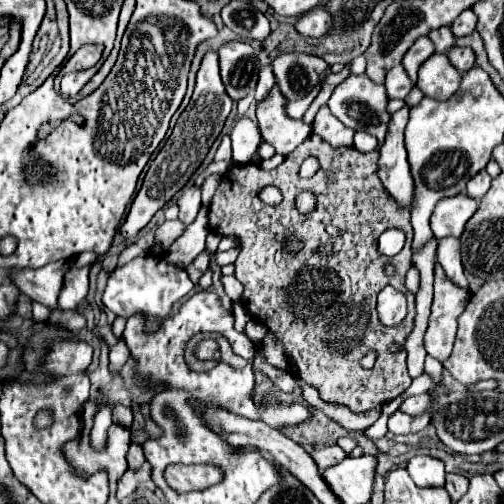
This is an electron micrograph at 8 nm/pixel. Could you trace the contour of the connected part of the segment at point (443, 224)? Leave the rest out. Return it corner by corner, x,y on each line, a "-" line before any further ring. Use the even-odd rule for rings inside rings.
466,194
458,196
448,196
438,200
432,218
430,218
430,228
436,238
444,236
460,236
466,222
472,218
472,214
478,210
478,204
474,198

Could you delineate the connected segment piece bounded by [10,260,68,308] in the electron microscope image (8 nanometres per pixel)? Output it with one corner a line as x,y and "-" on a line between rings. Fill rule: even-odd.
58,260
52,264
46,264
44,268
32,270
32,268
22,268
10,270
10,280
18,286
18,290
32,300
54,308
58,292
62,288
62,278
68,272
68,262

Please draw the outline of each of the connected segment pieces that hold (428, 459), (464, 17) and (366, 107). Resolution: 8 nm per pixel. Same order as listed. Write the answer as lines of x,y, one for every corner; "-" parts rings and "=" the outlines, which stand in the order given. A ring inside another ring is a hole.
414,456
408,462
408,474
416,486
444,486
444,462
432,456
=
464,10
454,22
452,22
452,32
454,32
454,38
460,38
460,36
468,36
474,28
476,28
476,16
472,10
=
362,74
362,76
348,76
344,82
340,82
328,100
328,108
344,126
348,126
352,130
372,132
372,124
374,124
372,136
376,136
378,142
382,144
384,136
386,136
386,124
390,120
390,114
386,112
386,102
388,102
386,88
380,84
374,84
366,74
-
372,118
374,118
374,122
372,122

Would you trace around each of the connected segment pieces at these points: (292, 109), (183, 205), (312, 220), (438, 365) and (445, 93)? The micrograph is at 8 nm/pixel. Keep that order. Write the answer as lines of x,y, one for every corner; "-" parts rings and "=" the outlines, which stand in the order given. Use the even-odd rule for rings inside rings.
320,84
310,92
310,96
306,96
306,98
302,98
302,100
296,100
296,102
288,102
288,104
286,104
286,114
288,114
292,120
300,120
302,114
306,112
306,108
310,106
310,102
316,98
318,90
320,90
=
192,184
184,188
178,198
178,208
180,208
180,220
184,224
192,224
200,210
200,186
=
308,136
272,172
264,172
256,164
236,164
234,168
230,168
222,176
222,182
212,198
210,212
208,212
210,232
232,234
240,242
242,252
240,252
238,260
234,262
234,266
236,266
236,278
244,284
242,302
244,302
246,310
250,312
250,316
256,322
264,324
270,332
274,332
276,338
280,338
292,372
296,372
308,384
318,388
322,400
344,404
352,412
364,412
368,408
384,404
384,402
396,398
398,394
402,394
412,384
412,378
406,368
406,350
404,350
406,336
410,336
410,332
414,328
414,294
408,292
404,286
404,276
412,264
412,260
410,260
410,256
412,256
410,212
402,212
402,208
398,208
398,204
394,204
394,198
390,196
390,192
386,192
380,178
376,176
376,162
378,162
376,150
368,152
368,154
362,154
356,148
334,150
320,136
-
310,154
316,154
316,158
320,160
320,170
314,174
314,178
302,180
298,176
298,168
302,164
302,160
-
268,184
274,184
282,190
282,196
284,196
282,204
266,206
258,198
258,192
-
304,188
318,196
316,210
310,214
300,214
294,206
296,194
300,194
-
328,224
338,226
344,232
344,236
340,240
332,242
332,252
326,256
326,254
320,254
318,248
320,248
320,244
326,244
330,240
330,236
326,234
-
388,228
400,228
406,234
406,244
404,244
402,252
396,254
394,258
382,256
378,252
378,236
-
386,262
392,262
396,266
394,278
384,276
-
386,284
392,284
394,288
402,290
402,294
408,298
406,318
398,326
392,326
392,328
382,326
376,316
376,296
-
394,342
400,344
400,348
402,348
398,354
388,352
388,346
-
368,350
378,352
378,358
376,358
376,364
372,370
364,370
360,366
360,360
=
428,356
428,358
425,358
424,374
430,374
434,386
440,386
440,380
442,380
442,363
432,358
432,356
=
434,54
418,70
416,86
424,96
434,100
448,100
460,84
460,72
450,64
446,54

